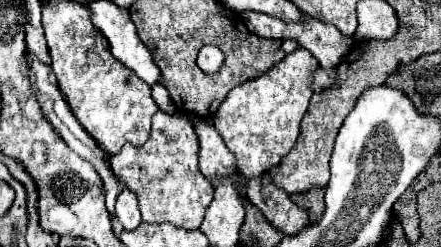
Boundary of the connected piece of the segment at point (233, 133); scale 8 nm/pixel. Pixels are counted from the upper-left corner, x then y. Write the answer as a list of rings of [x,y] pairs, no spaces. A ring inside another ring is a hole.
[[[298,48],[260,78],[234,88],[222,102],[214,126],[224,138],[226,148],[236,156],[238,170],[244,178],[256,178],[268,172],[294,148],[300,134],[300,120],[314,94],[310,78],[318,66],[318,60],[308,50]]]

